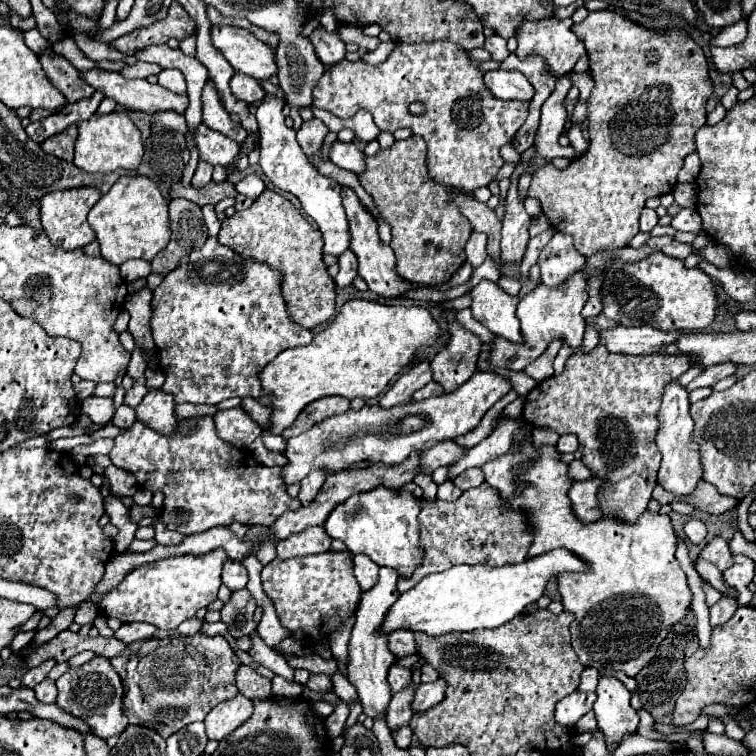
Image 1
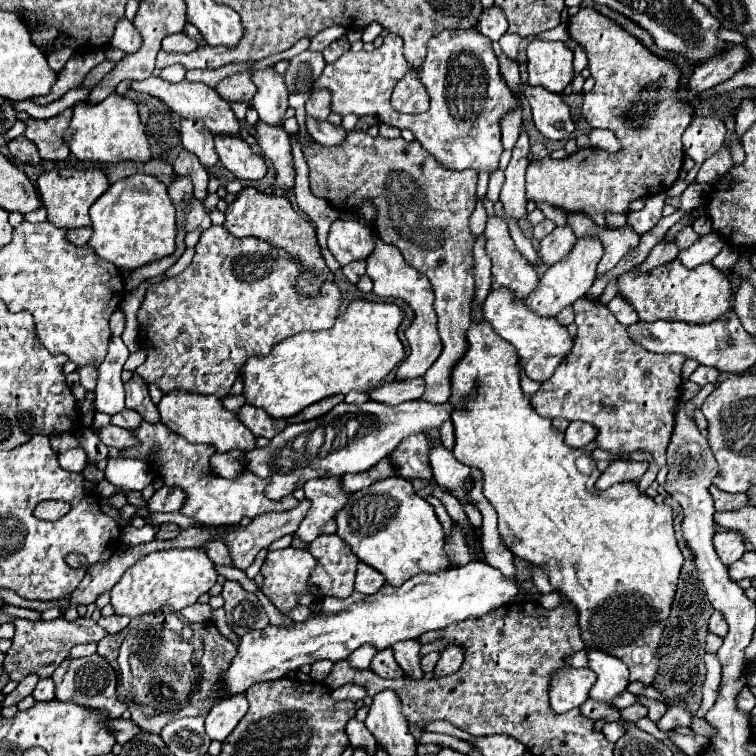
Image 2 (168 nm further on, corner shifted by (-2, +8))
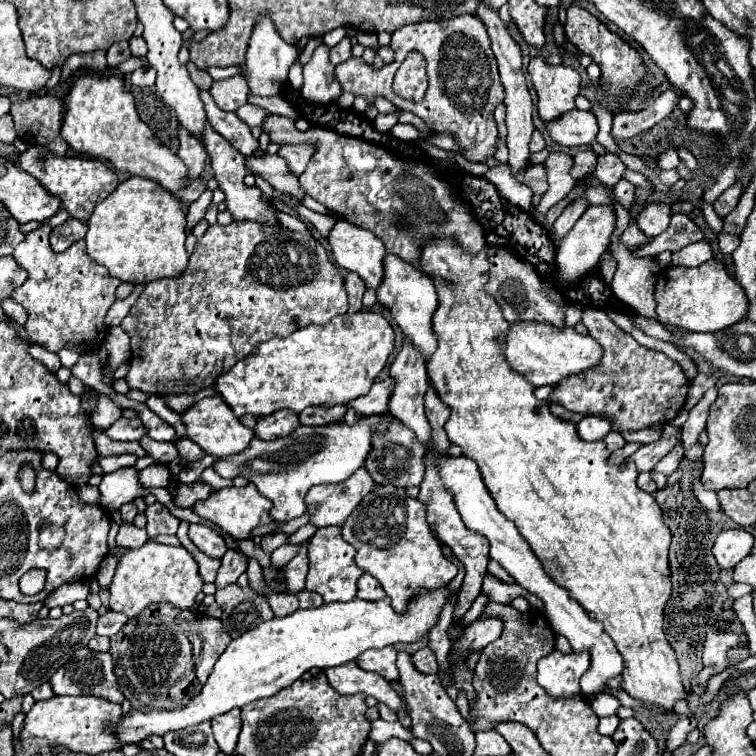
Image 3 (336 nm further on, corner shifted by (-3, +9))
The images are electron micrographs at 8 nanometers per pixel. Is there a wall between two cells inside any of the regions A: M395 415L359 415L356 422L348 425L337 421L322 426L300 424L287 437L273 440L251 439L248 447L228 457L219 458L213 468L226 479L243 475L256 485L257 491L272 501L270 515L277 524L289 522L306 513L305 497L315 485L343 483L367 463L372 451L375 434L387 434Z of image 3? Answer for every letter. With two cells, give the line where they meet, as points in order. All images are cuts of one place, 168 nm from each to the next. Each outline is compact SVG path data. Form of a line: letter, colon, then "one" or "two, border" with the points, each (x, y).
A: one

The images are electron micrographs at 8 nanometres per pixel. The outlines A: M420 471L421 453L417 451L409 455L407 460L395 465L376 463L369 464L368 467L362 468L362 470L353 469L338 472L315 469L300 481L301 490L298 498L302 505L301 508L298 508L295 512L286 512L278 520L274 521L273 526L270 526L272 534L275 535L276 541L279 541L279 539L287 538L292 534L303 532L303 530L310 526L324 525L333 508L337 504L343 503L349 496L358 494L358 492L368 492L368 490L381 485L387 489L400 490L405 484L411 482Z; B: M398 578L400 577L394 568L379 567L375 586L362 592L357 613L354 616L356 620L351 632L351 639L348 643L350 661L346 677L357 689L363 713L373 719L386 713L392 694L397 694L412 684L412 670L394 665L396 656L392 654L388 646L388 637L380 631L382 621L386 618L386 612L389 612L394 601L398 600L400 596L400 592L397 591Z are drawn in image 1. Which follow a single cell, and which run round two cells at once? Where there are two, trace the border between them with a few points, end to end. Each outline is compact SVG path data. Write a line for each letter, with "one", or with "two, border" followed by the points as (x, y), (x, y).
A: two, border (328, 472), (315, 497), (307, 505), (302, 506)
B: two, border (393, 664), (388, 669), (386, 675), (391, 694)

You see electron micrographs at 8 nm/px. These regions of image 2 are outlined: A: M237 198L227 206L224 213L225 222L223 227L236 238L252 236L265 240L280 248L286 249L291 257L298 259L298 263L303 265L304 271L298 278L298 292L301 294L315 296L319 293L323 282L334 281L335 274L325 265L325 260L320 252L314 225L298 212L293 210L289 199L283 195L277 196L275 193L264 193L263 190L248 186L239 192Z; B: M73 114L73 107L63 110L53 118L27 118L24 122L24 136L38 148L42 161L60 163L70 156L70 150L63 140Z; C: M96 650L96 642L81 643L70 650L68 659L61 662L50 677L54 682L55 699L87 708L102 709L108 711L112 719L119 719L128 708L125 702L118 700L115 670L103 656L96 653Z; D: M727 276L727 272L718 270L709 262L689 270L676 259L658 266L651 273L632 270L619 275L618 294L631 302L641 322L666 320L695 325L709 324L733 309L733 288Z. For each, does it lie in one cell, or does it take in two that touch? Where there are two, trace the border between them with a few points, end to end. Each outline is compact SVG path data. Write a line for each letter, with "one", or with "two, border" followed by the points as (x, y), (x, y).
A: one
B: one
C: two, border (95, 653), (81, 656), (68, 658)
D: one

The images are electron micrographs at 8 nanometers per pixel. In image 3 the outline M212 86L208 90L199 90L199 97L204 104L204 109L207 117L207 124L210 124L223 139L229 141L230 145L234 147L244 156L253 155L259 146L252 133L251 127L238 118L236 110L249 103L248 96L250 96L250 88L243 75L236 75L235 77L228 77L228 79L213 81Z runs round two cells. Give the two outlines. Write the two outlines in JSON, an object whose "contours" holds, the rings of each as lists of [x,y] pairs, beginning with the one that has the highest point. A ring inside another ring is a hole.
{"contours":[[[[243,75],[213,81],[209,89],[210,96],[216,106],[223,111],[236,112],[238,108],[249,103],[250,88]]],[[[199,90],[199,97],[204,104],[207,124],[210,124],[223,139],[229,141],[244,156],[253,155],[259,146],[252,133],[251,127],[238,118],[235,112],[223,111],[216,106],[208,90]]]]}

